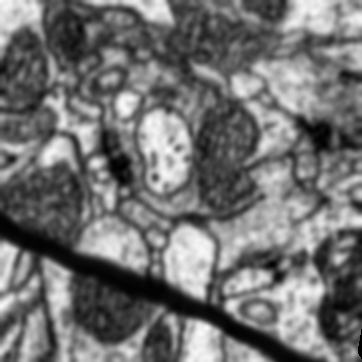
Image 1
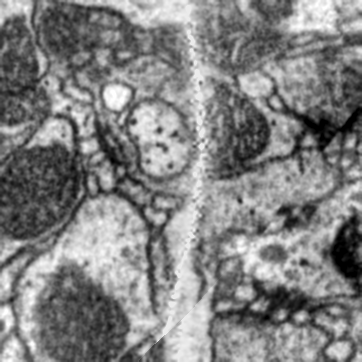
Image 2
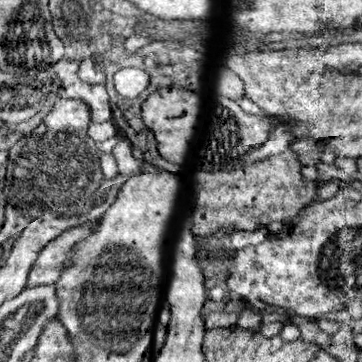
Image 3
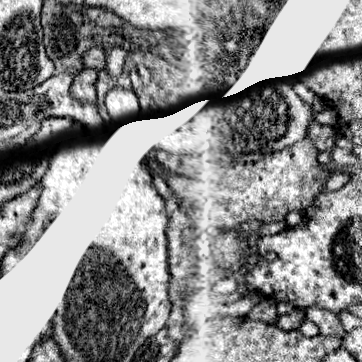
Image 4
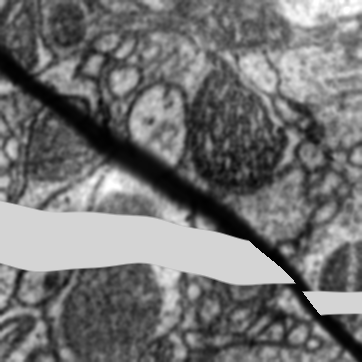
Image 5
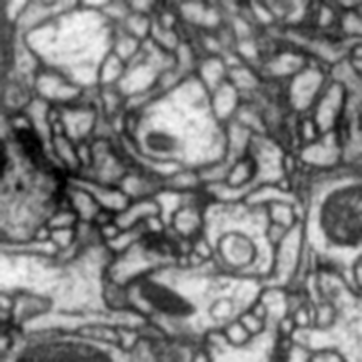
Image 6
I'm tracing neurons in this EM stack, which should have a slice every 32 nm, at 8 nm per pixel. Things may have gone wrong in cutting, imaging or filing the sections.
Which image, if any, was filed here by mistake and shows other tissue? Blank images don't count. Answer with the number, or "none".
6

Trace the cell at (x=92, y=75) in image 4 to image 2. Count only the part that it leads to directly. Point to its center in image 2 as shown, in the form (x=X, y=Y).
(x=70, y=88)

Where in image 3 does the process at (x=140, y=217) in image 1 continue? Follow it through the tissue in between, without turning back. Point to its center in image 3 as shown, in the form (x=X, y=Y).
(x=247, y=199)

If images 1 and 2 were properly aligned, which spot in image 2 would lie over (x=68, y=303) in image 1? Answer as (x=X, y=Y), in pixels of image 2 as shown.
(x=38, y=331)

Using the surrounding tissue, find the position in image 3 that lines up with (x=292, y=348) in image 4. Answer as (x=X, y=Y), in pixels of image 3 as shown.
(x=275, y=353)

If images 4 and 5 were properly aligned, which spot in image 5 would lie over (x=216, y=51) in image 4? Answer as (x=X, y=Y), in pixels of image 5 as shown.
(x=215, y=25)

